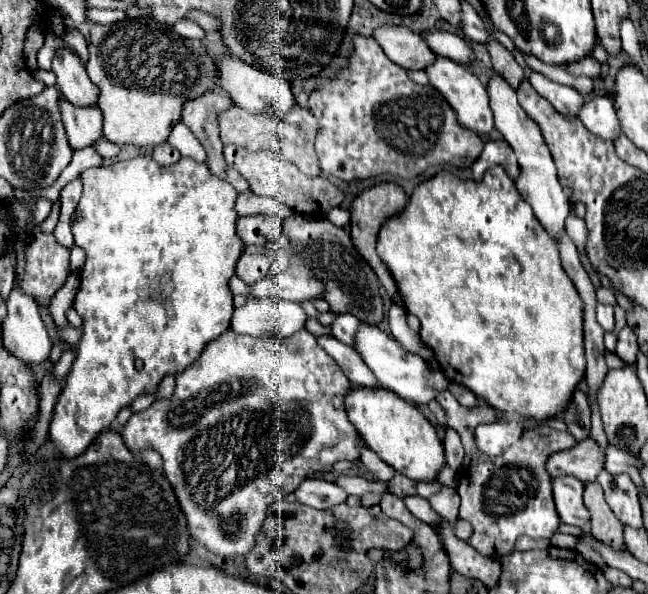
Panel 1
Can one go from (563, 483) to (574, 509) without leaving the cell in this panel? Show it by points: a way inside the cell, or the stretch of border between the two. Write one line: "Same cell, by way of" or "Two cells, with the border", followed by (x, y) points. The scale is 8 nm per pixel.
Same cell, by way of (566, 503)

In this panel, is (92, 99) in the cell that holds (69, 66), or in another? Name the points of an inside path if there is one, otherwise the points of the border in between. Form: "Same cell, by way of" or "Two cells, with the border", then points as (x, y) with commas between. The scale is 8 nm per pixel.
Same cell, by way of (82, 78)

